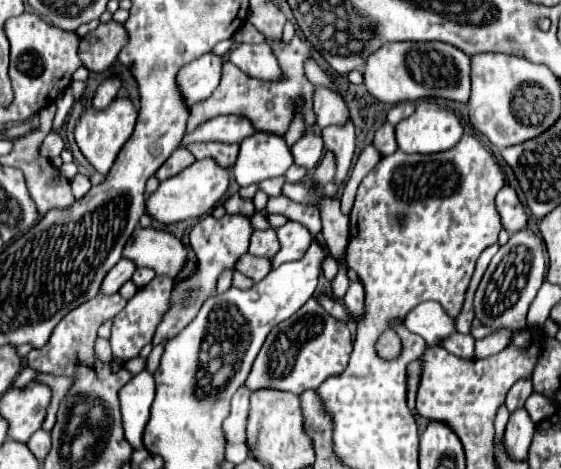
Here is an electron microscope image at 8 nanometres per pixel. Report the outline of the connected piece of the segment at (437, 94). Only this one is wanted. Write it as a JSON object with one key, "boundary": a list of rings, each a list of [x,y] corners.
{"boundary":[[[386,42],[366,58],[364,84],[374,98],[386,104],[418,98],[446,98],[468,102],[470,58],[446,42]]]}

